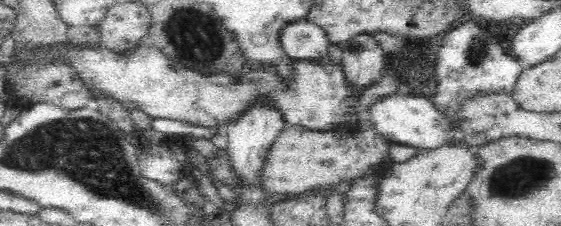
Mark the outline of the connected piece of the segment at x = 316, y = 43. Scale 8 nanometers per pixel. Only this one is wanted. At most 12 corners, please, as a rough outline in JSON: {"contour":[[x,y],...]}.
{"contour":[[314,21],[283,31],[285,53],[310,64],[329,60],[334,44]]}

